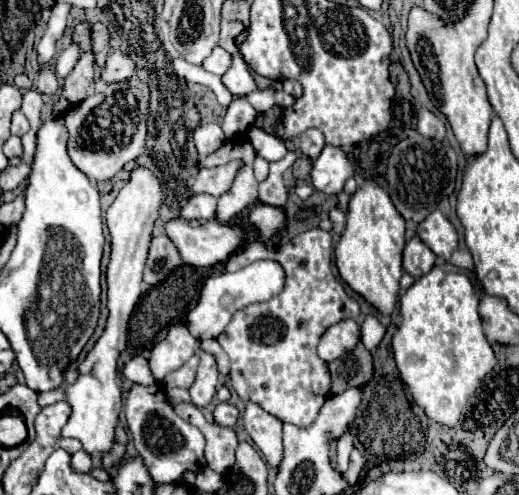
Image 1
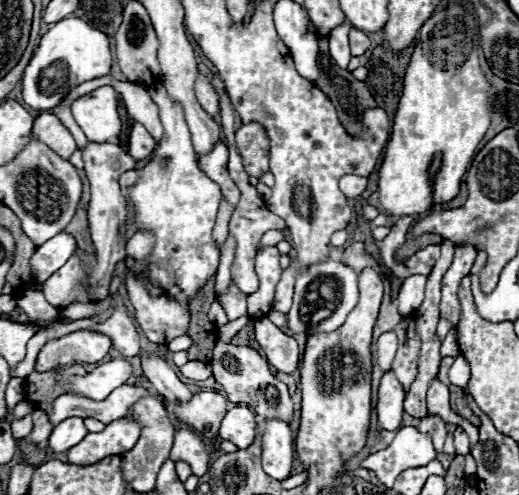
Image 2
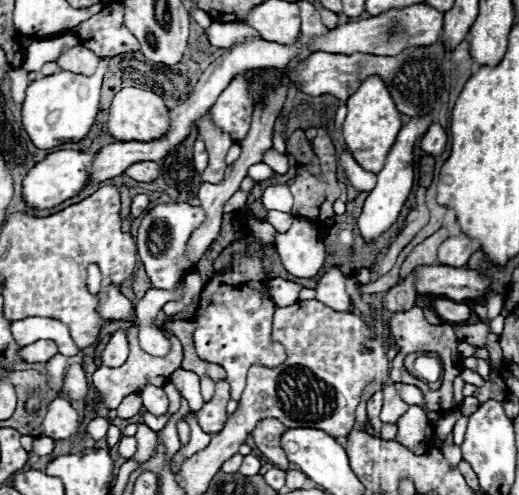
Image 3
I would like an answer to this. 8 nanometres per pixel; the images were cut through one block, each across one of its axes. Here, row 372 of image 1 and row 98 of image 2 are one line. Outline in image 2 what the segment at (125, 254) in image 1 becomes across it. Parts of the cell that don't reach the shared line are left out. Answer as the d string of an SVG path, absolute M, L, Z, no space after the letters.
M100 86L80 96L72 104L72 114L90 142L108 142L122 130L118 118L118 94L112 86Z

